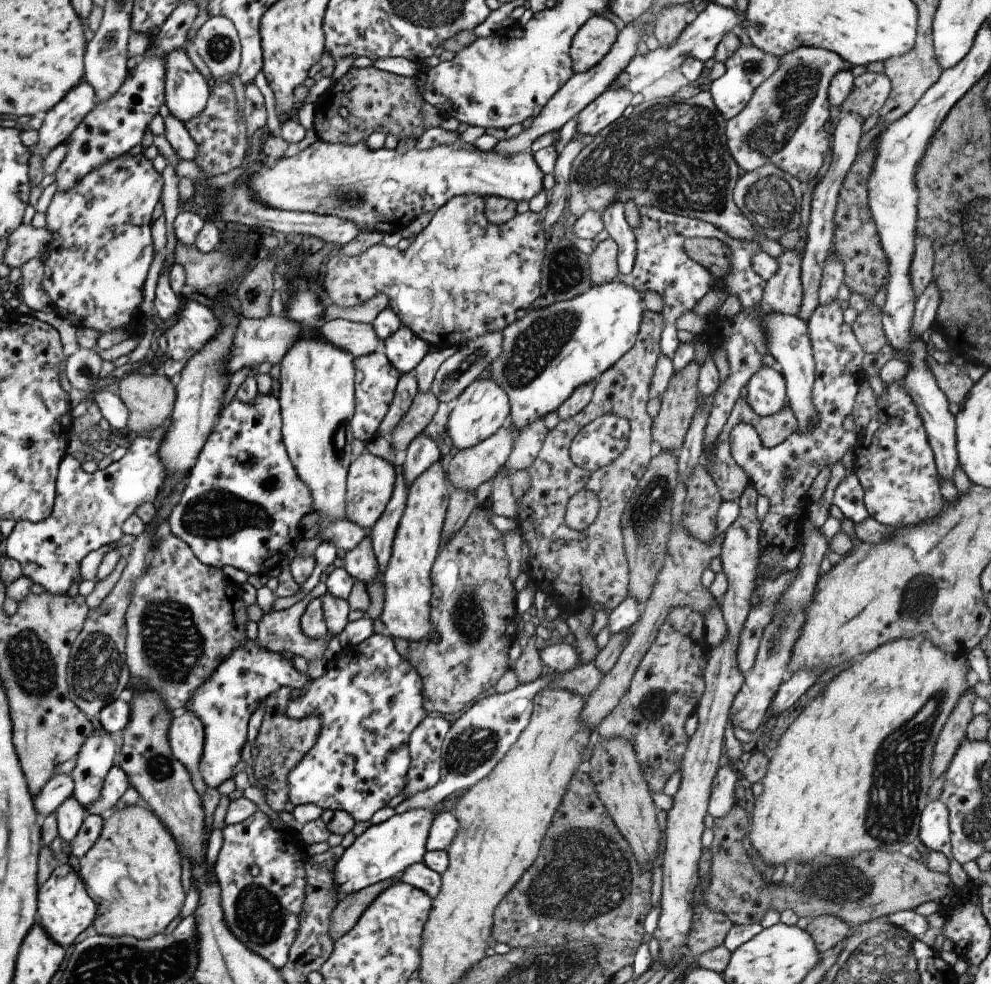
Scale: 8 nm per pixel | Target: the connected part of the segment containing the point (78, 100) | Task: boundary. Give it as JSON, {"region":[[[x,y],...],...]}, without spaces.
{"region":[[[81,80],[55,106],[40,115],[41,128],[36,130],[39,140],[29,149],[30,152],[43,158],[57,144],[66,140],[79,121],[87,116],[87,112],[93,110],[96,103],[94,96],[93,88]]]}

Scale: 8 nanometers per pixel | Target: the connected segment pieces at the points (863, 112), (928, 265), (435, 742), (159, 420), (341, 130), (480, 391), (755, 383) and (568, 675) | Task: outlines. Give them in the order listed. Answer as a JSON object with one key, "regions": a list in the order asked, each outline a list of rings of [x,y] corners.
{"regions":[[[[863,72],[855,76],[851,86],[851,92],[847,94],[845,102],[840,104],[841,115],[859,114],[866,119],[875,114],[883,106],[890,91],[890,82],[884,73]]],[[[916,236],[914,251],[911,257],[911,268],[909,268],[909,278],[911,278],[911,290],[915,297],[927,288],[927,284],[932,282],[933,270],[933,250],[931,240],[925,236]]],[[[425,716],[411,731],[408,738],[410,764],[401,792],[406,799],[439,782],[441,743],[449,725],[443,718]]],[[[133,370],[120,378],[117,386],[117,396],[128,412],[127,428],[138,435],[144,435],[146,430],[151,433],[167,424],[175,402],[174,386],[158,372]]],[[[373,66],[364,68],[350,68],[343,78],[332,82],[314,103],[315,118],[313,118],[313,132],[317,139],[331,144],[359,144],[364,142],[373,132],[391,134],[397,139],[403,137],[419,138],[427,128],[423,126],[421,118],[421,104],[424,101],[417,93],[417,86],[412,78],[397,76],[396,74],[379,70]]],[[[489,379],[474,380],[450,403],[451,410],[445,422],[445,441],[453,451],[467,450],[481,440],[489,438],[509,414],[509,399],[507,394]]],[[[762,365],[745,382],[745,389],[747,404],[759,416],[771,416],[788,404],[785,381],[775,366]]],[[[589,662],[589,664],[581,664],[581,666],[566,672],[560,678],[553,678],[550,686],[569,690],[569,692],[575,692],[586,698],[597,688],[601,678],[603,678],[603,674],[595,668],[592,662]]]]}

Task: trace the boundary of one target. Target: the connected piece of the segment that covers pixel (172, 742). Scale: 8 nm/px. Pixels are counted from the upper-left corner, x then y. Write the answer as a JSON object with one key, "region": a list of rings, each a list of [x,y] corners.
{"region":[[[185,710],[174,714],[167,730],[167,742],[173,758],[183,764],[195,792],[202,797],[206,786],[199,774],[199,760],[203,750],[204,730],[199,718]]]}

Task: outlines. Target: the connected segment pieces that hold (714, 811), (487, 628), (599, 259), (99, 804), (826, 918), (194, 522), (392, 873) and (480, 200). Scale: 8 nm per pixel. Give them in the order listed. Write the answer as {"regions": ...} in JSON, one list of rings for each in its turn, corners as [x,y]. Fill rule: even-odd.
{"regions":[[[[728,763],[719,766],[711,781],[706,814],[709,814],[713,819],[725,816],[736,805],[735,784],[738,783],[735,773]]],[[[478,505],[469,514],[467,522],[455,532],[445,546],[437,551],[431,567],[431,598],[429,624],[431,632],[425,640],[409,642],[405,660],[411,664],[422,680],[423,708],[427,714],[452,714],[459,712],[469,700],[493,688],[507,668],[506,652],[519,630],[515,610],[513,581],[509,578],[508,558],[503,546],[503,536],[489,522],[492,511]]],[[[611,237],[599,241],[595,250],[588,254],[589,282],[599,285],[611,282],[616,278],[618,270],[616,263],[617,246]]],[[[114,764],[109,768],[109,772],[104,778],[99,794],[97,794],[97,800],[93,802],[93,806],[90,806],[89,811],[84,813],[86,815],[101,816],[101,812],[111,811],[112,808],[115,808],[117,800],[121,798],[121,794],[129,786],[125,771]]],[[[829,915],[816,916],[810,919],[805,930],[811,936],[815,950],[820,955],[835,944],[839,944],[845,936],[851,933],[851,927],[847,926],[843,920]]],[[[271,392],[269,394],[257,394],[253,398],[251,404],[243,404],[239,402],[237,398],[231,398],[225,407],[220,410],[216,423],[211,429],[211,434],[207,436],[203,448],[199,451],[198,457],[195,459],[193,468],[189,470],[189,474],[186,478],[183,492],[179,498],[177,504],[173,505],[171,512],[167,518],[169,524],[169,530],[171,534],[180,538],[195,555],[195,558],[202,562],[204,565],[221,569],[223,566],[233,566],[245,574],[253,574],[253,576],[259,576],[259,574],[266,575],[269,570],[279,565],[283,555],[290,549],[293,548],[303,537],[300,533],[300,520],[305,514],[311,514],[313,512],[313,502],[311,502],[311,494],[307,490],[307,486],[297,478],[295,470],[289,460],[288,454],[285,450],[284,444],[281,440],[281,420],[279,414],[279,403],[278,398],[273,396]]],[[[440,807],[417,808],[394,814],[387,820],[370,825],[362,834],[354,836],[353,842],[345,848],[335,862],[331,880],[337,888],[337,898],[359,892],[366,886],[397,878],[407,866],[418,863],[425,854],[425,842],[431,826],[431,820]]],[[[467,194],[467,196],[453,196],[440,206],[429,220],[429,224],[413,238],[413,241],[409,243],[409,246],[401,252],[395,248],[389,248],[388,246],[383,246],[379,243],[367,248],[361,254],[357,256],[343,256],[343,254],[335,253],[335,256],[328,258],[326,264],[324,264],[324,270],[320,277],[319,281],[323,284],[323,290],[327,294],[328,303],[333,303],[339,308],[353,308],[363,302],[367,302],[383,292],[387,296],[387,306],[393,310],[395,316],[399,318],[401,325],[407,326],[417,338],[421,338],[423,342],[427,342],[428,346],[432,350],[441,350],[441,348],[447,348],[449,346],[457,347],[459,342],[462,340],[471,340],[472,338],[481,338],[489,332],[499,332],[511,324],[515,318],[518,318],[522,312],[525,312],[531,306],[531,303],[539,296],[540,292],[540,266],[541,260],[544,256],[545,248],[545,235],[543,228],[541,228],[541,218],[539,218],[539,213],[526,211],[524,213],[518,214],[515,213],[513,218],[510,218],[507,222],[503,224],[491,224],[487,222],[485,214],[483,214],[483,208],[485,208],[485,197],[477,196],[477,194]]]]}

